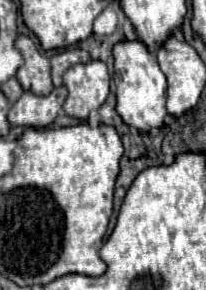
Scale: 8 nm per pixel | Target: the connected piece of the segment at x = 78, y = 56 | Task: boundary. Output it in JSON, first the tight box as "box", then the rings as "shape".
{"box":[51,49,91,87],"shape":[[[67,49],[51,57],[51,73],[53,73],[53,85],[61,87],[63,85],[63,73],[75,65],[75,63],[87,63],[91,61],[89,53],[83,49]]]}

